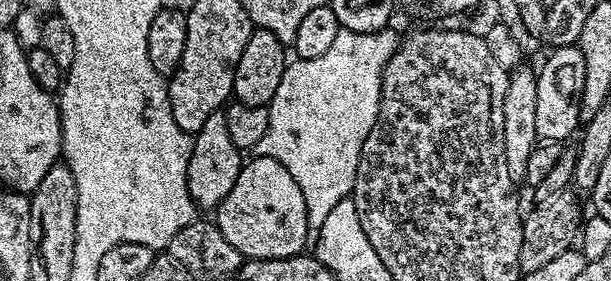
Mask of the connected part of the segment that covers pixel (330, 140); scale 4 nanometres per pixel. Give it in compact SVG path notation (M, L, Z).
M385 27L379 32L357 34L357 30L340 28L336 40L329 45L329 50L325 50L325 54L308 60L295 58L288 63L285 74L281 74L277 94L273 94L271 99L269 130L265 130L265 135L261 142L257 142L253 152L255 156L268 156L281 162L281 166L293 174L293 182L301 186L301 198L305 198L307 211L308 245L314 246L317 242L321 225L333 206L354 193L361 146L369 130L373 130L373 122L379 113L383 71L389 58L393 58L399 49L400 33L391 31L390 27Z

